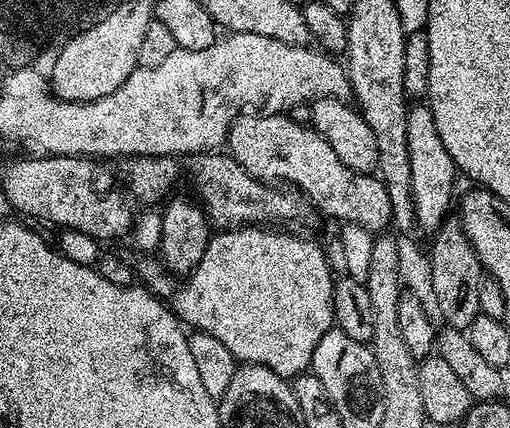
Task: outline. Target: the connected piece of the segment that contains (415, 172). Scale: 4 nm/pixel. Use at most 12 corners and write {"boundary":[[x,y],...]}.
{"boundary":[[422,102],[407,114],[417,227],[449,217],[456,169]]}

